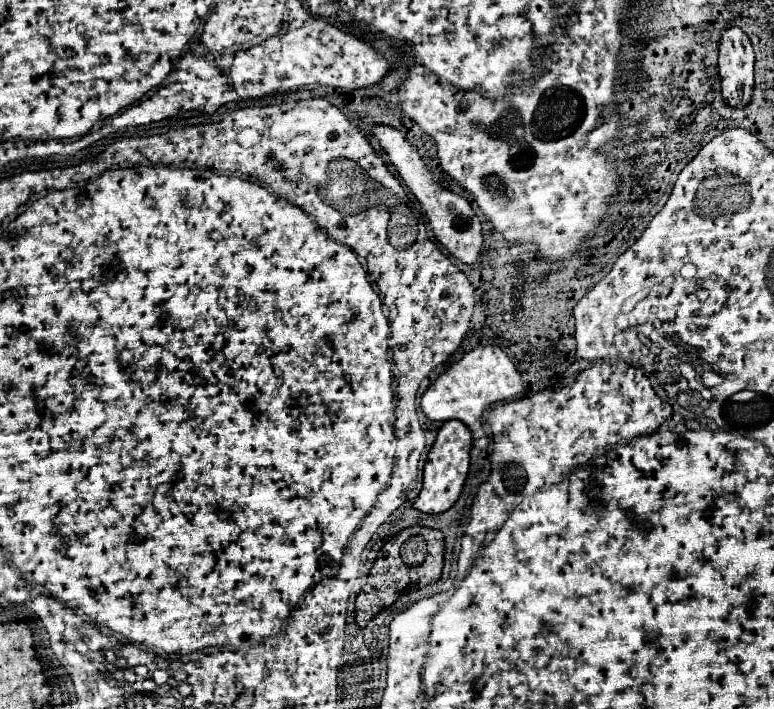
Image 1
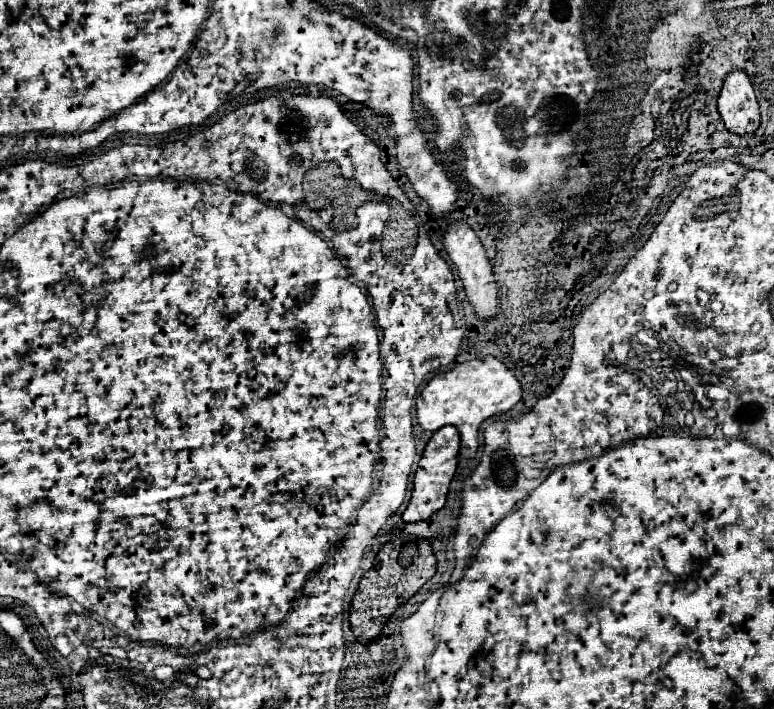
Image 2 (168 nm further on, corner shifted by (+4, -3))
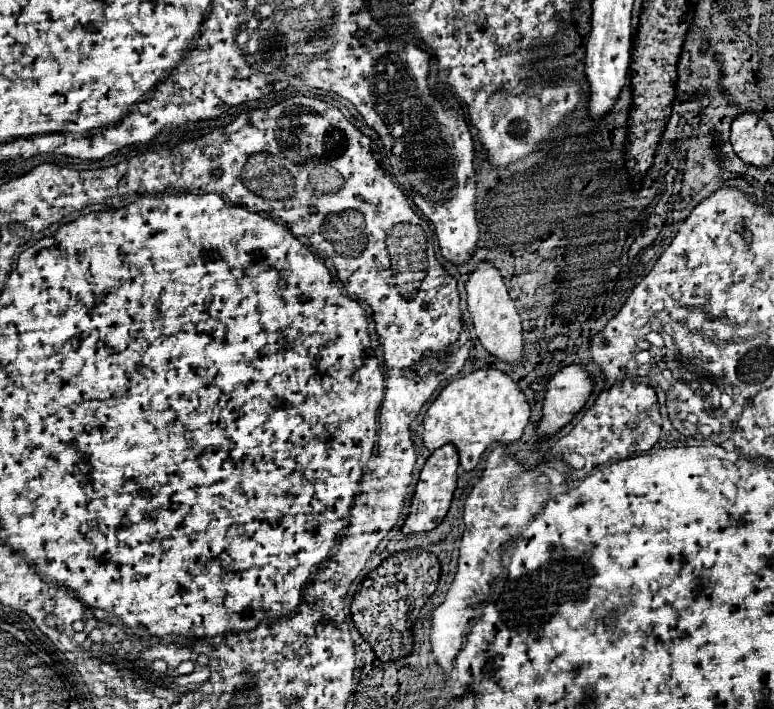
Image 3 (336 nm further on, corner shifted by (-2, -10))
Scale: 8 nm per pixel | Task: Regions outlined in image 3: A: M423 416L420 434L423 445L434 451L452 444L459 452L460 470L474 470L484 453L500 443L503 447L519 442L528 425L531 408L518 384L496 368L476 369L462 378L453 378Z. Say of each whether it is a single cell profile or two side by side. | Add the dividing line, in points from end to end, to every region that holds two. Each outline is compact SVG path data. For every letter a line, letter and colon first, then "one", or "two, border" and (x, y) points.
A: one

